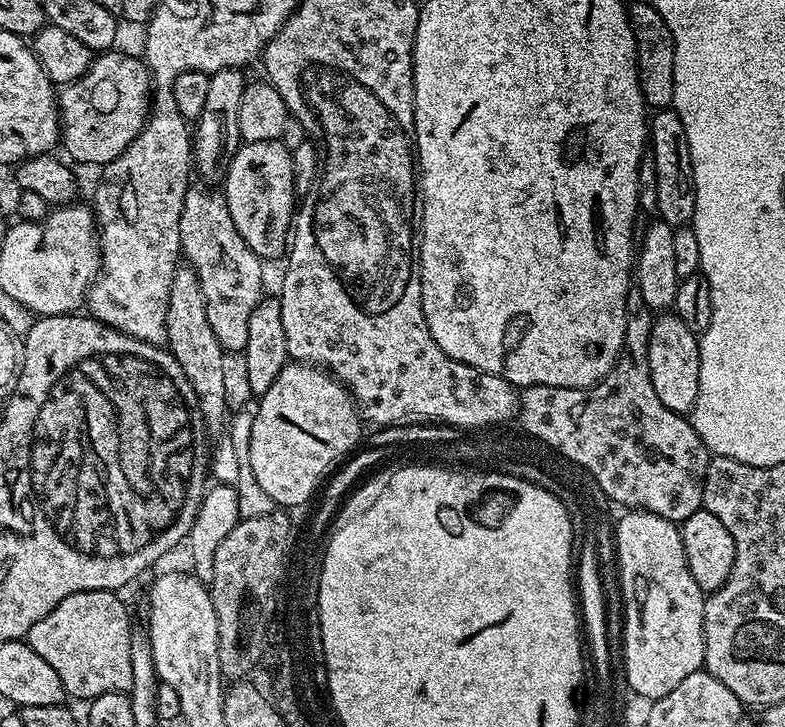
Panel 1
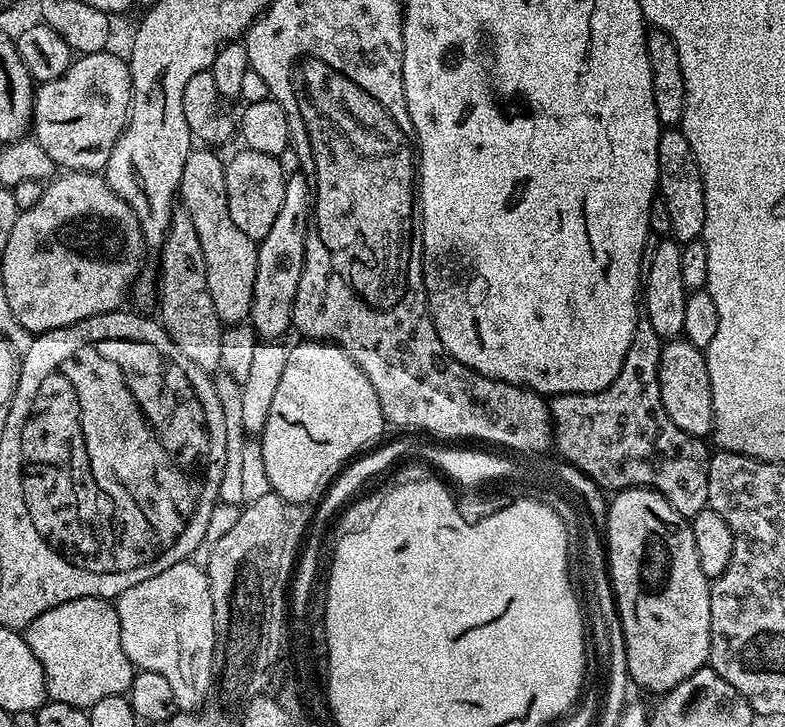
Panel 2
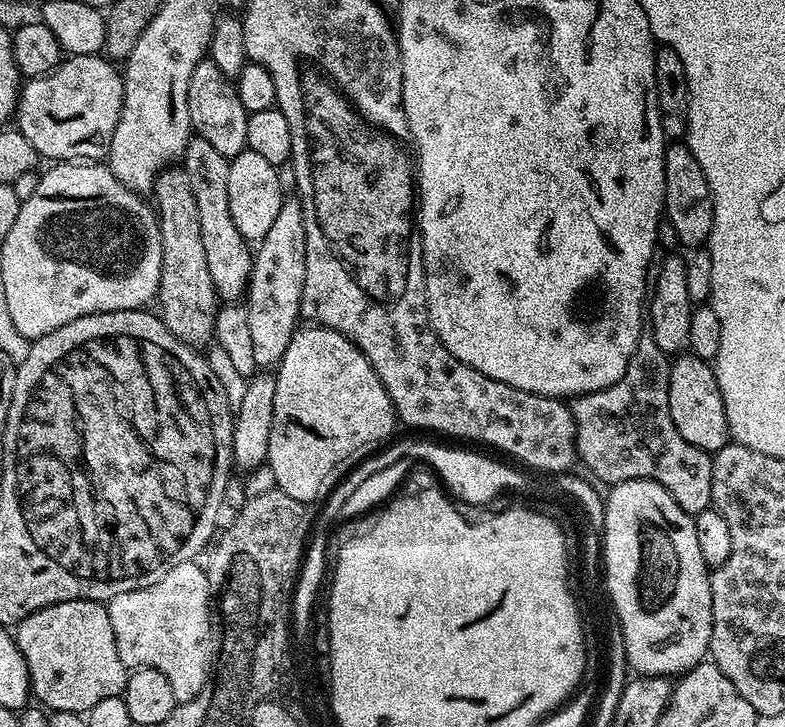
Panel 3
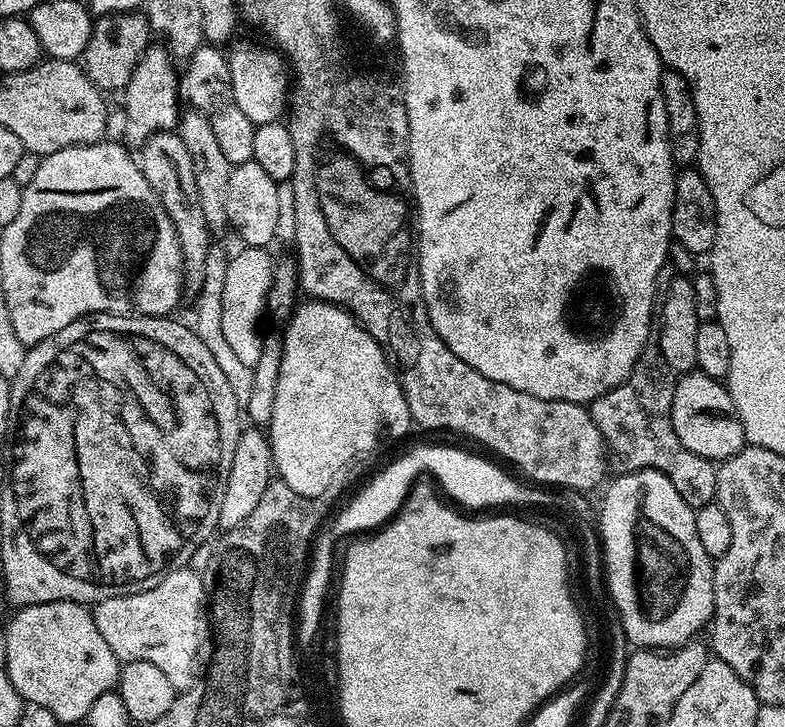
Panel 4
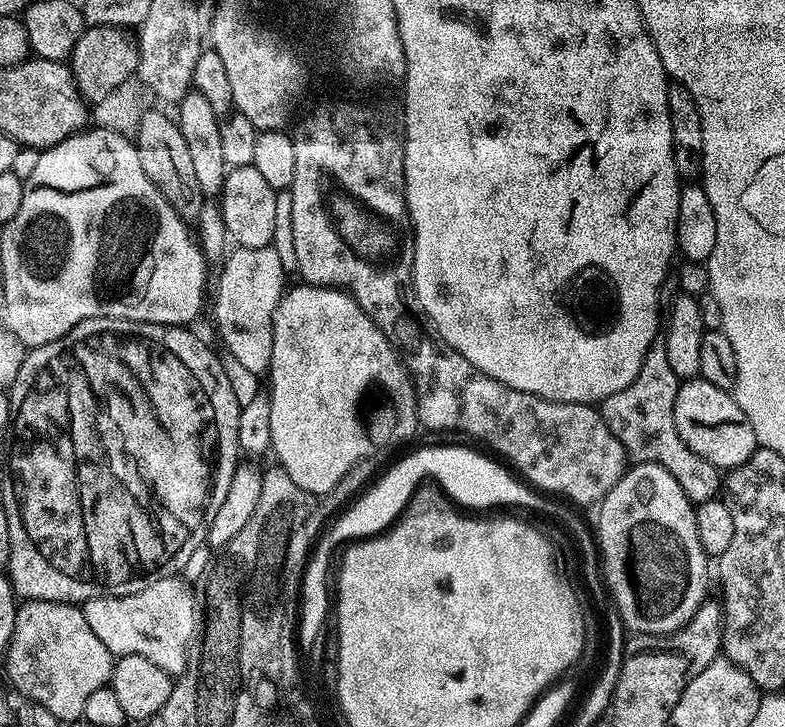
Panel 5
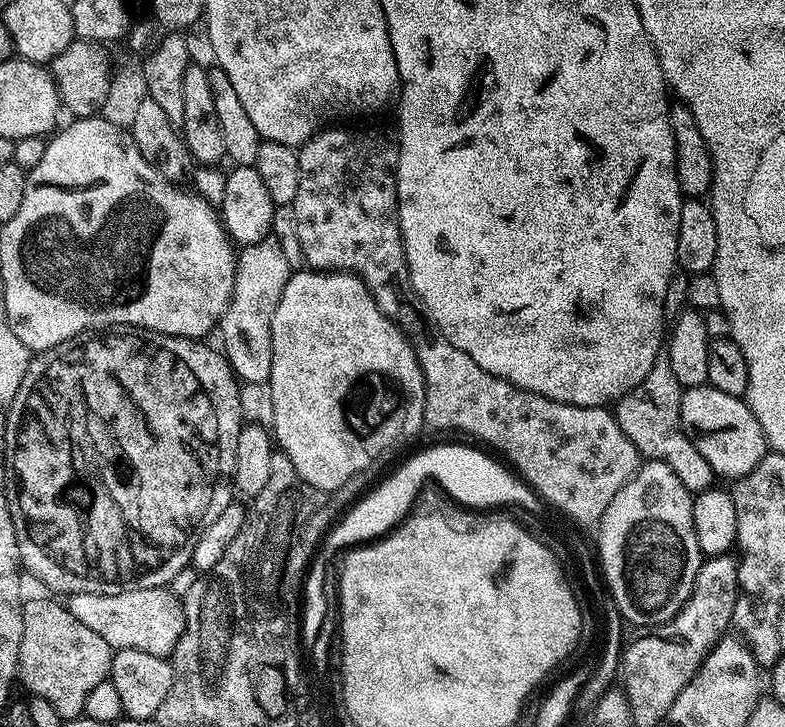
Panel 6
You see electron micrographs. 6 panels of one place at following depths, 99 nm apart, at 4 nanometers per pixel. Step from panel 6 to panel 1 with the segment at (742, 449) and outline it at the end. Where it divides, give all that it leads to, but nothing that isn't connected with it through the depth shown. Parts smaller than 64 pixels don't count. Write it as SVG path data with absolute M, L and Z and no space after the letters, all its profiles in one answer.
M660 314L655 319L651 321L652 329L648 339L650 382L654 382L654 390L662 406L681 414L691 413L698 398L700 342L697 333L686 330L686 322L674 314Z

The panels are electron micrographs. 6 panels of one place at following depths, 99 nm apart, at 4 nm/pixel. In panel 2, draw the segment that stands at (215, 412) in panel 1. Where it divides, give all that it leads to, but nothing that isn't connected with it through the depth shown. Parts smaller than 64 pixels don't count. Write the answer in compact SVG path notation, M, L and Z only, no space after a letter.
M182 206L177 207L173 211L170 218L170 226L168 233L164 236L163 244L159 245L160 252L160 284L158 280L158 296L160 292L160 316L159 323L163 324L164 329L168 331L168 337L174 342L174 346L178 346L178 350L182 350L182 354L186 354L186 358L190 358L190 362L194 362L194 366L198 366L202 371L212 374L220 368L220 359L222 358L222 334L224 328L222 322L218 318L218 314L214 310L214 298L210 298L210 290L206 286L206 258L202 258L202 242L198 242L198 230L194 230L194 218Z

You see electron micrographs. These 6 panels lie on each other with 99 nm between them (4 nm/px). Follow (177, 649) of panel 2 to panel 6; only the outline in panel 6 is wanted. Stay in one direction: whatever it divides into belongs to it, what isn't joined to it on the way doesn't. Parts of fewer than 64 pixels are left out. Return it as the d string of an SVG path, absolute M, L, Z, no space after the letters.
M167 587L126 590L122 594L73 592L67 597L66 609L82 626L94 630L94 634L99 634L101 638L106 638L113 650L146 650L146 654L168 658L184 629L181 601Z

